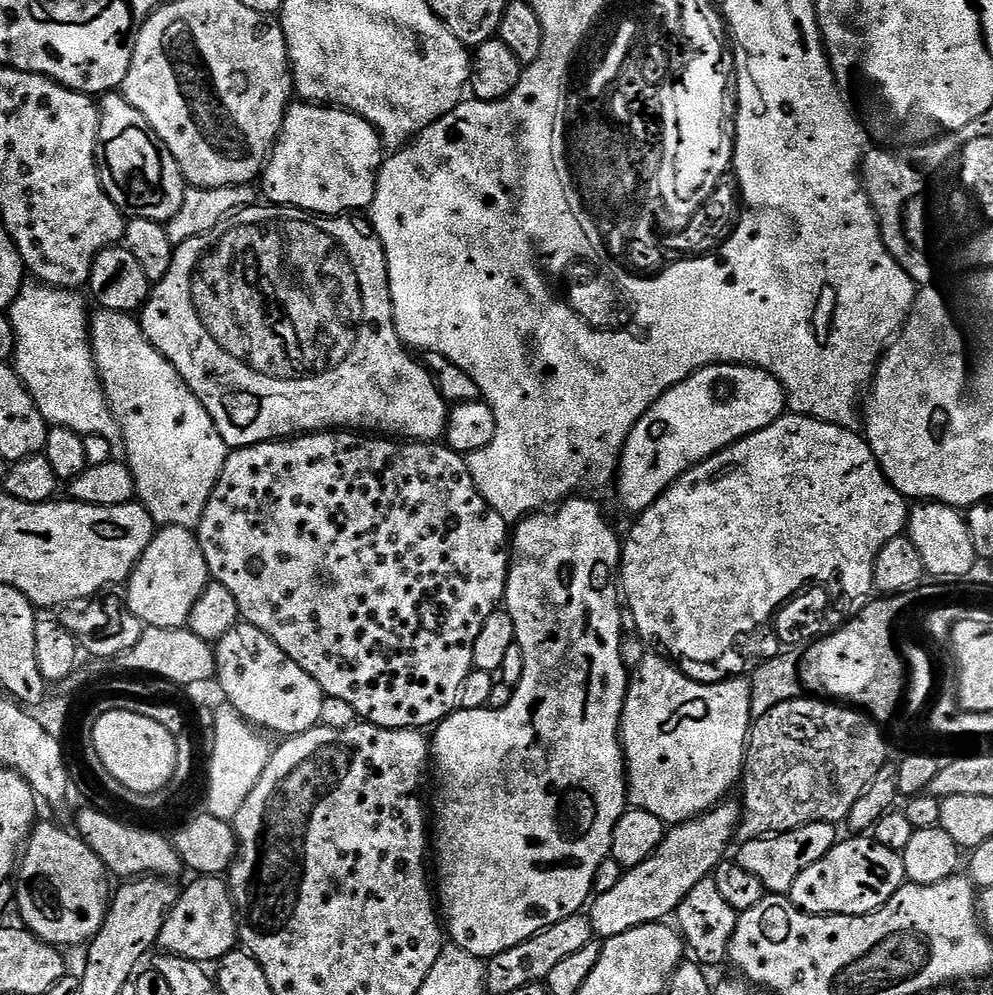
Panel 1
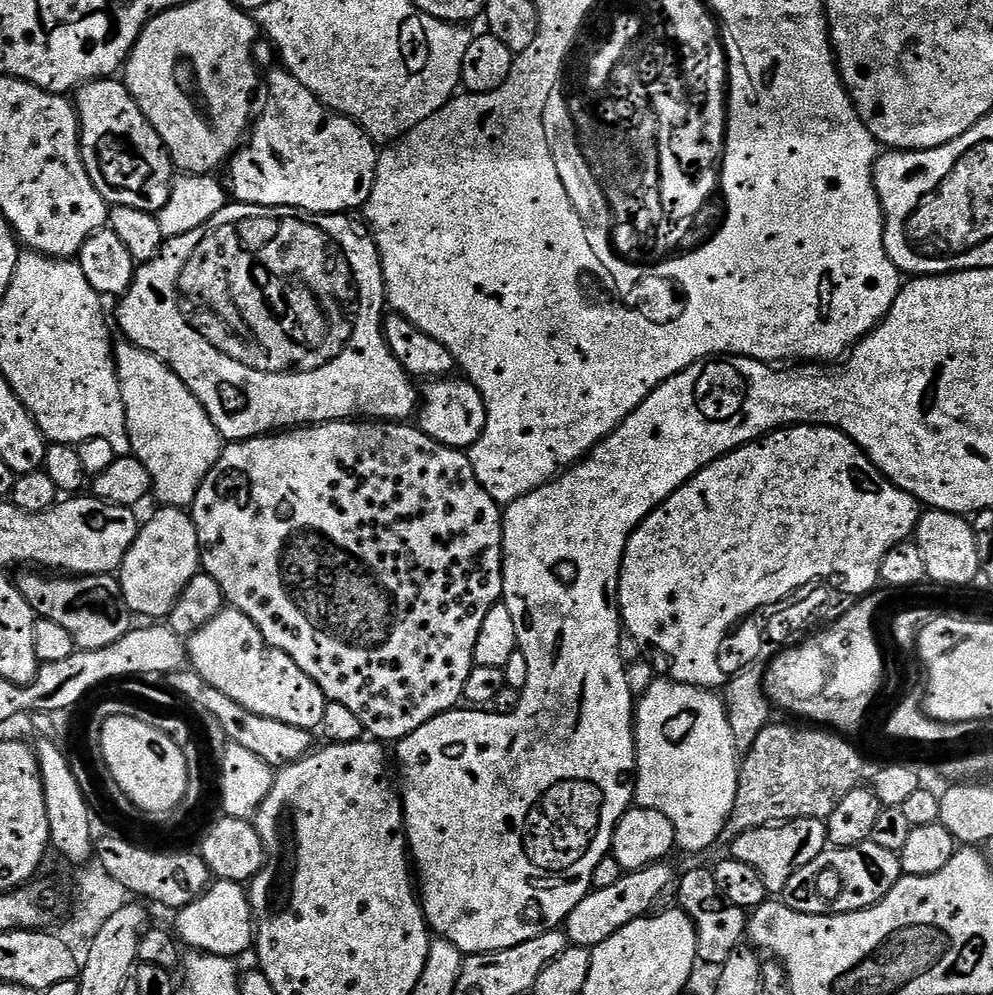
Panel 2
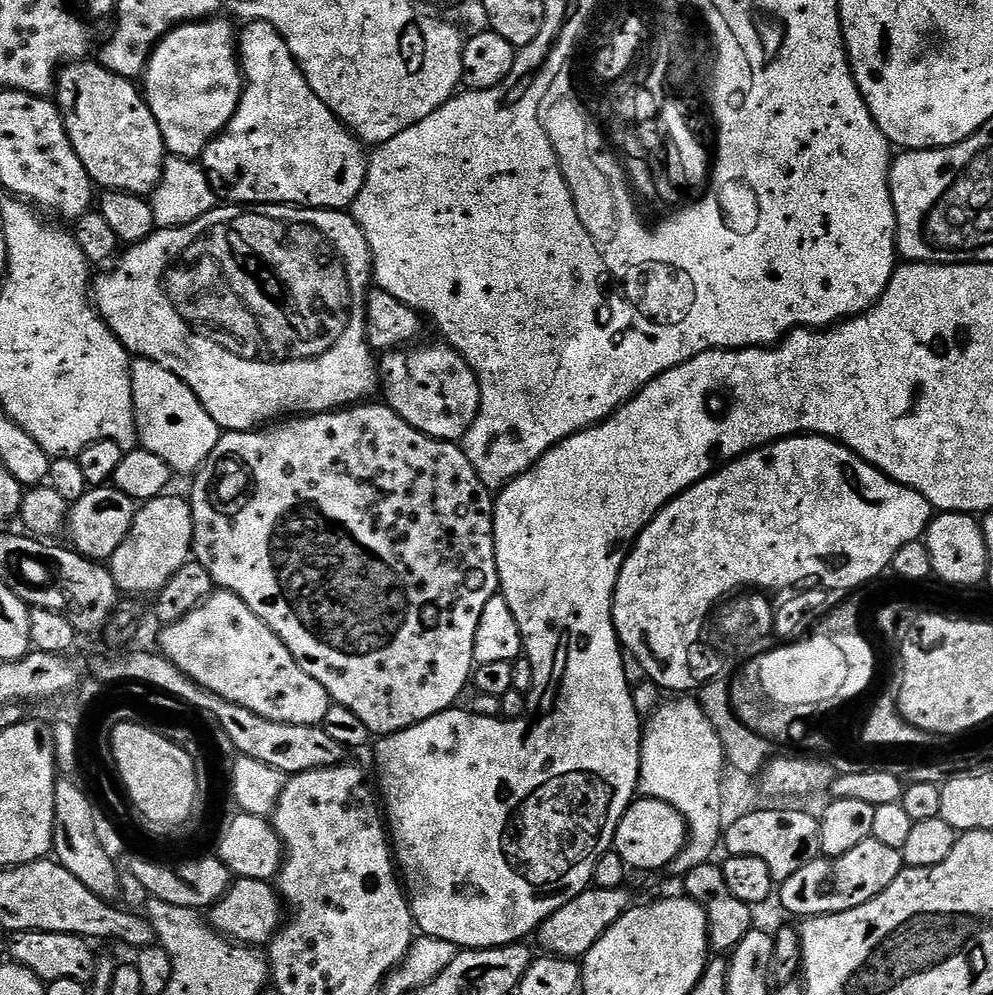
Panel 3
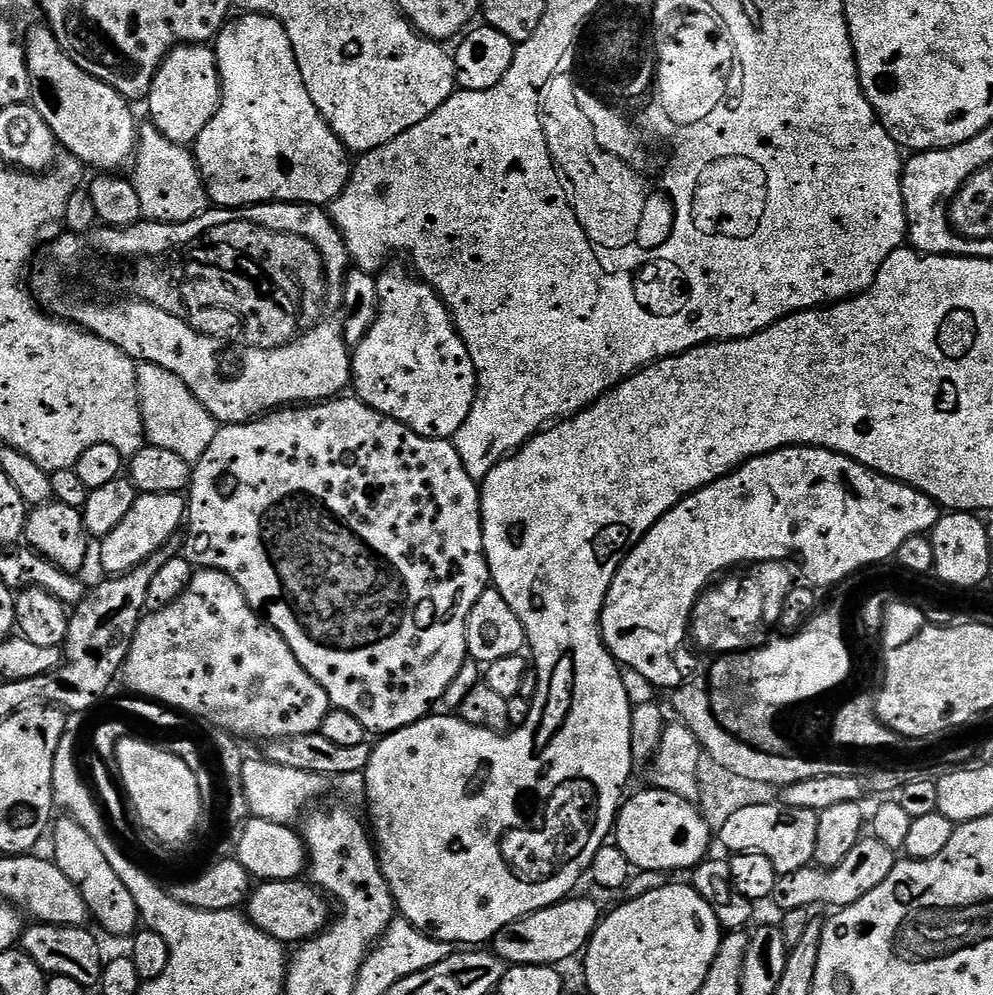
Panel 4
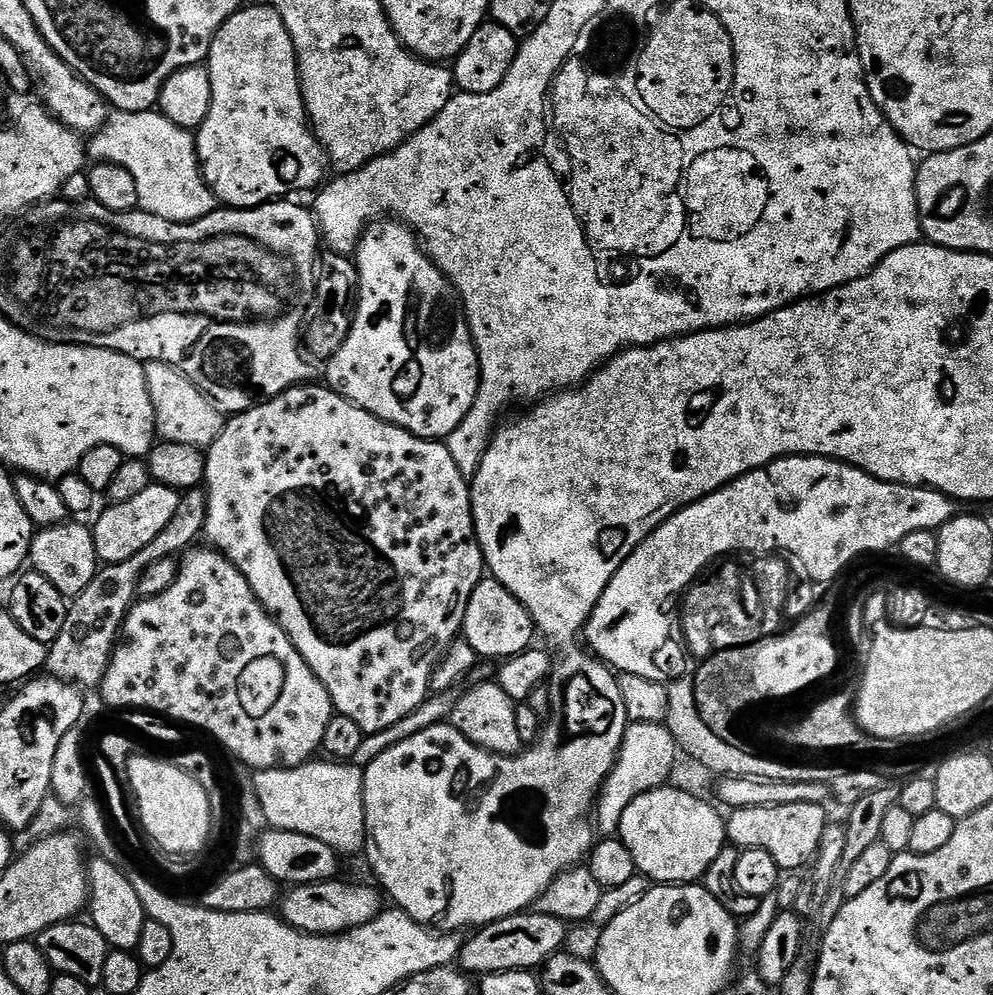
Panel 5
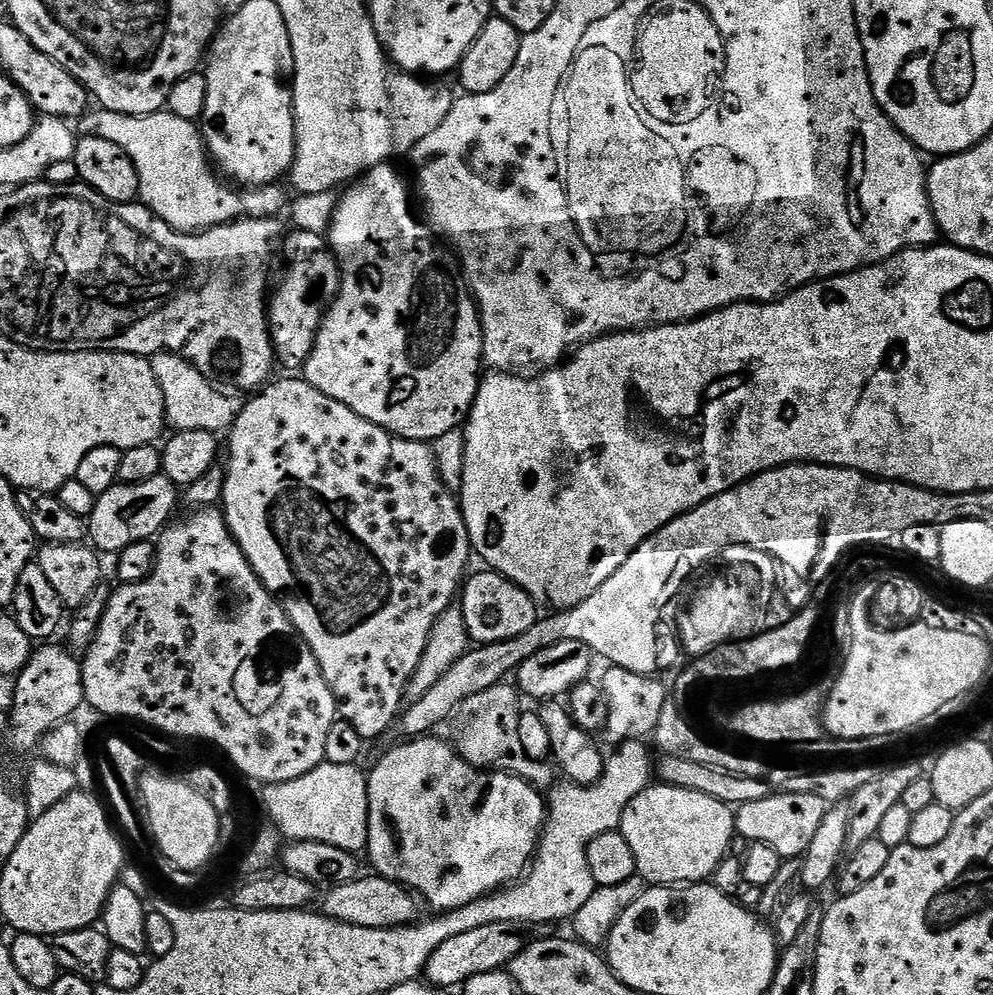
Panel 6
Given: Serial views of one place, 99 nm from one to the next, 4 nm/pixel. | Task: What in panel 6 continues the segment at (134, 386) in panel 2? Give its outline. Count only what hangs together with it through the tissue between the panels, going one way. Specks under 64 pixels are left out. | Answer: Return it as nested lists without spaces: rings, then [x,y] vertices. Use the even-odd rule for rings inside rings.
[[[157,352],[151,361],[154,378],[158,378],[158,386],[162,386],[164,418],[169,429],[176,432],[206,430],[220,434],[223,428],[225,431],[235,424],[241,405],[235,404],[230,397],[223,396],[219,392],[221,389],[192,365],[191,359],[175,352]]]

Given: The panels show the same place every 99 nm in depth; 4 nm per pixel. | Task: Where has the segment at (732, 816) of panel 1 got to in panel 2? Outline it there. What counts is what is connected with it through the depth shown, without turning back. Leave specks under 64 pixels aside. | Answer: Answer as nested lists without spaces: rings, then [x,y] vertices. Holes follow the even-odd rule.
[[[664,862],[651,864],[649,868],[644,868],[640,872],[621,875],[620,880],[614,882],[614,886],[597,888],[589,892],[588,896],[582,898],[582,902],[578,902],[578,906],[574,906],[574,910],[568,915],[566,931],[569,941],[575,947],[591,950],[606,942],[610,934],[618,934],[622,926],[634,922],[640,916],[649,915],[657,907],[656,899],[668,887],[668,891],[673,887],[674,876],[672,880],[672,872],[668,866]]]

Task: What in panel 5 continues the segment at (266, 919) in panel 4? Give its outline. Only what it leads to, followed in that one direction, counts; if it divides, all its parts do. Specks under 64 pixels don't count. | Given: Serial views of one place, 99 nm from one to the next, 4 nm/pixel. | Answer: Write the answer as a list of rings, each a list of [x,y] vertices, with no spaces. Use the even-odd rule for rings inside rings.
[[[337,878],[317,884],[289,887],[279,901],[279,915],[290,927],[297,928],[300,932],[309,932],[315,936],[339,936],[346,934],[351,928],[366,926],[385,911],[386,900],[379,887],[367,888],[360,884],[355,888],[352,884],[343,884],[342,880]]]

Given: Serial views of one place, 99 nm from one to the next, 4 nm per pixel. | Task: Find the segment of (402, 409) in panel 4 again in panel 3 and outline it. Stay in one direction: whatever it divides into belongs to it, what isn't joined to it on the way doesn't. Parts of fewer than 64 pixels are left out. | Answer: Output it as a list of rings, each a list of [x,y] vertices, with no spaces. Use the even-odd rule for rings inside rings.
[[[437,342],[429,348],[416,347],[420,346],[412,346],[407,350],[393,350],[379,361],[378,384],[382,392],[384,388],[383,403],[394,409],[410,426],[414,426],[414,430],[430,438],[463,441],[465,434],[468,433],[468,427],[472,425],[480,409],[480,387],[474,370],[446,343]]]

